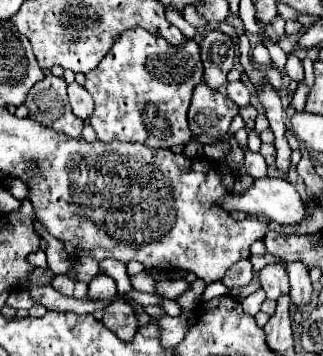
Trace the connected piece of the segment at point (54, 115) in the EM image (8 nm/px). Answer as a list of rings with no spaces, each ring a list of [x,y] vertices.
[[[52,73],[38,81],[30,93],[26,95],[24,105],[30,111],[30,119],[66,133],[70,137],[78,137],[82,133],[84,121],[78,119],[68,103],[66,83],[62,77],[54,77]]]

